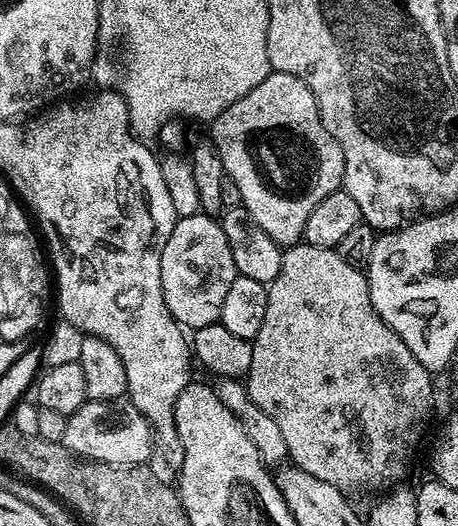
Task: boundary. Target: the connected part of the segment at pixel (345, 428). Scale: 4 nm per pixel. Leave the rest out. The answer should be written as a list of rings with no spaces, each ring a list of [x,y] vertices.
[[[298,241],[283,251],[281,272],[267,286],[267,303],[265,304],[265,320],[261,324],[261,332],[250,339],[253,348],[253,364],[249,364],[249,372],[245,385],[253,404],[266,412],[281,428],[287,449],[287,458],[299,466],[309,476],[317,476],[317,480],[325,480],[325,484],[333,484],[348,496],[359,494],[362,490],[379,490],[382,486],[394,487],[407,474],[407,465],[427,430],[427,421],[431,418],[431,405],[435,402],[435,390],[431,387],[432,371],[425,369],[421,360],[405,348],[405,340],[381,320],[377,308],[373,308],[373,300],[369,296],[367,275],[362,269],[353,264],[345,264],[341,260],[338,249],[329,246],[314,246],[305,241]]]

